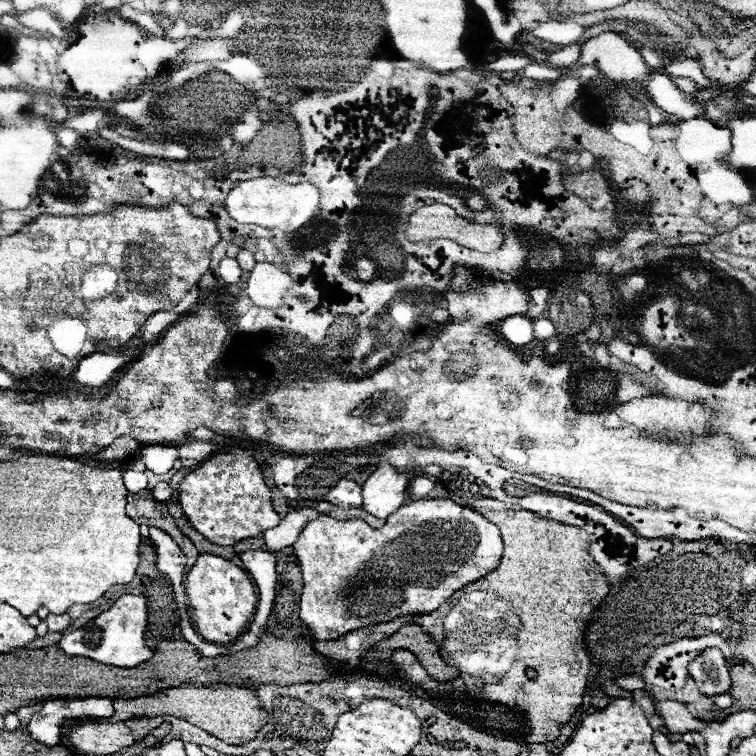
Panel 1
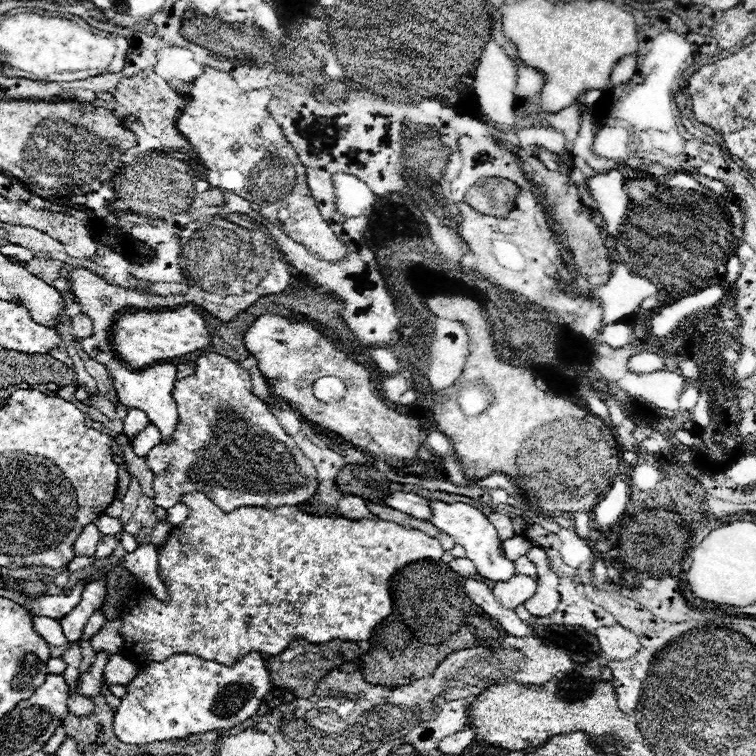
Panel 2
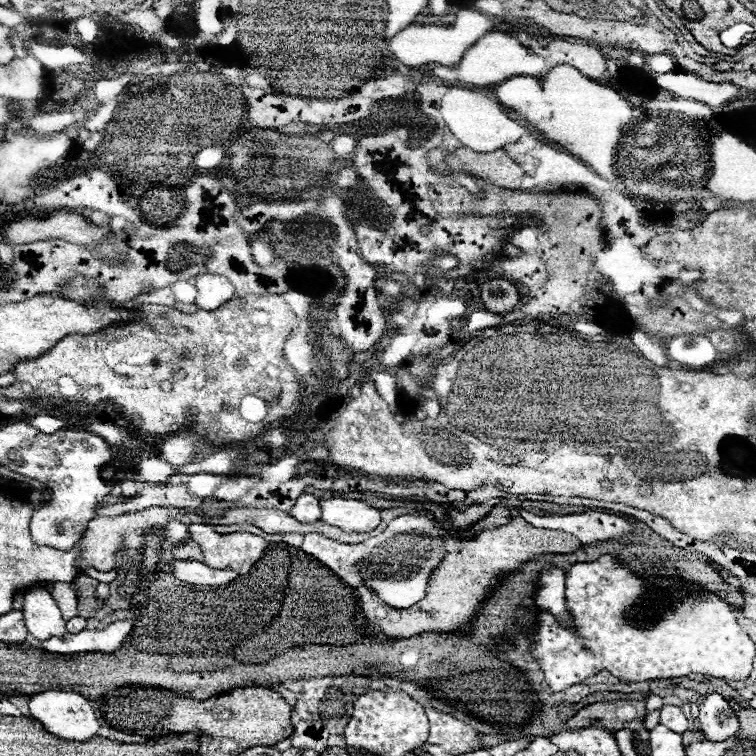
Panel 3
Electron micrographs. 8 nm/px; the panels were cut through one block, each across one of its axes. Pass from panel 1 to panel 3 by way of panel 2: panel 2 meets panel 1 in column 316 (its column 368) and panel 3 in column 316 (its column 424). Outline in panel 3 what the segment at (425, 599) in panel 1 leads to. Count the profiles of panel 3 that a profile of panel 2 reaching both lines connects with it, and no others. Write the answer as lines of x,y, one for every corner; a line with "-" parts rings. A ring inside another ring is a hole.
398,516
388,524
382,534
368,538
360,544
340,544
322,534
306,534
302,550
320,560
332,572
336,572
352,588
366,584
388,606
410,608
424,598
428,576
442,562
444,556
444,540
440,536
418,534
418,528
426,522
426,516

